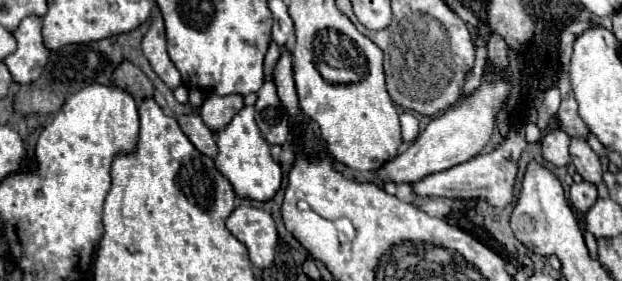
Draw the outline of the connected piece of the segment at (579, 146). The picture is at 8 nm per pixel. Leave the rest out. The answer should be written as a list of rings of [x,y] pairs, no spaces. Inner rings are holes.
[[[574,136],[570,140],[570,160],[576,166],[578,174],[592,184],[598,184],[602,180],[602,164],[600,158],[596,156],[596,152],[588,146],[588,142],[584,138]]]

